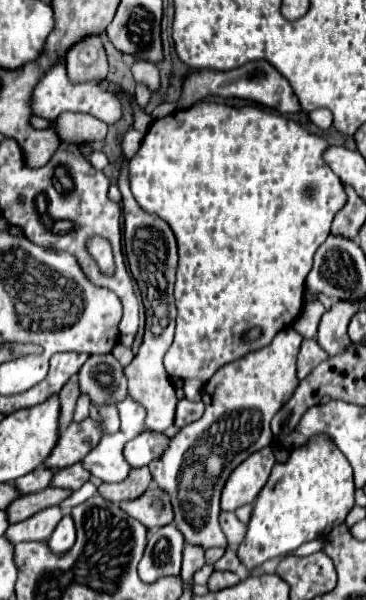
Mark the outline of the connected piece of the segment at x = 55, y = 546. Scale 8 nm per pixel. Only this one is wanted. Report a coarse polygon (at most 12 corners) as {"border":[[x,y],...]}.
{"border":[[71,516],[55,528],[49,544],[53,554],[65,554],[75,544]]}

